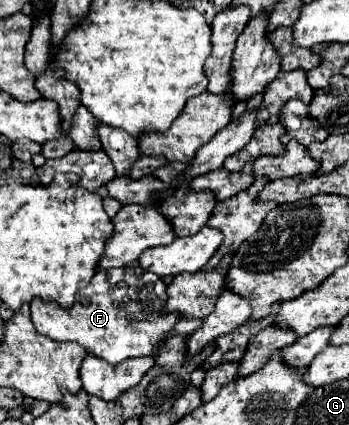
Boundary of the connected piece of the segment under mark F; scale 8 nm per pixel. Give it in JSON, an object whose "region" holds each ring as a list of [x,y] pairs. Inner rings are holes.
{"region":[[[134,261],[118,269],[114,267],[114,269],[98,271],[92,277],[92,281],[78,291],[76,301],[70,309],[62,309],[56,303],[44,303],[40,297],[34,297],[30,303],[30,317],[40,335],[50,337],[52,341],[74,341],[82,345],[88,353],[92,355],[96,353],[96,357],[116,365],[130,357],[144,357],[144,355],[156,353],[162,347],[162,339],[180,321],[180,317],[160,317],[160,305],[164,305],[164,293],[166,293],[166,285],[162,283],[162,279],[150,271],[144,271]]]}

